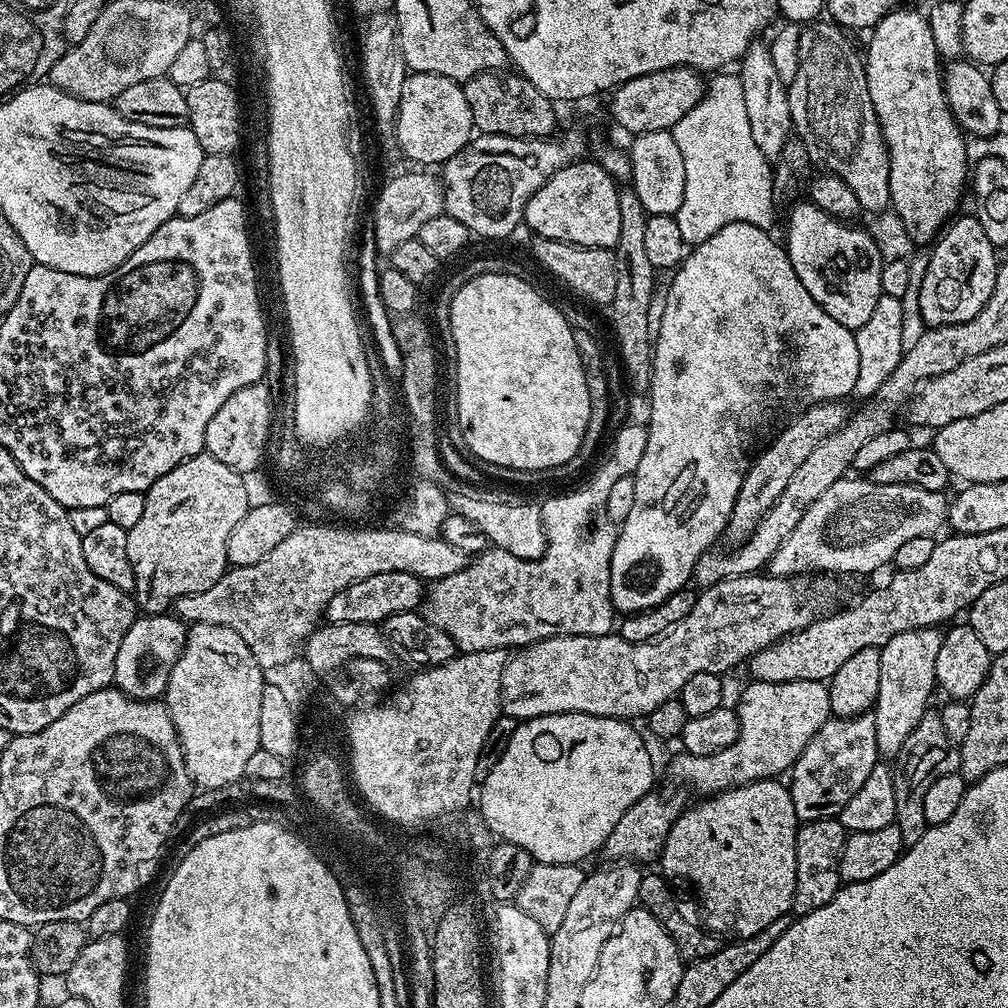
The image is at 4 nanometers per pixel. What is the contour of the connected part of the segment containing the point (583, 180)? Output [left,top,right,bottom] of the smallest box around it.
[522,158,621,249]

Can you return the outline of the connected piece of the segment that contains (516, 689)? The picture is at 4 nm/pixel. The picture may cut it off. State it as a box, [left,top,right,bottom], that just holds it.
[500,574,841,722]

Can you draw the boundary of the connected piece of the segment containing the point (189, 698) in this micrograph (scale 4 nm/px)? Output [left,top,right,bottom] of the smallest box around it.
[162,624,266,790]

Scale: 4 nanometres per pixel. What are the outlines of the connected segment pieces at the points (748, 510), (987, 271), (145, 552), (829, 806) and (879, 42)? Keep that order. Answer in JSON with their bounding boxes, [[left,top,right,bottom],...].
[[723,400,849,546],[918,214,998,328],[126,454,250,614],[790,714,879,821],[863,6,970,245]]

